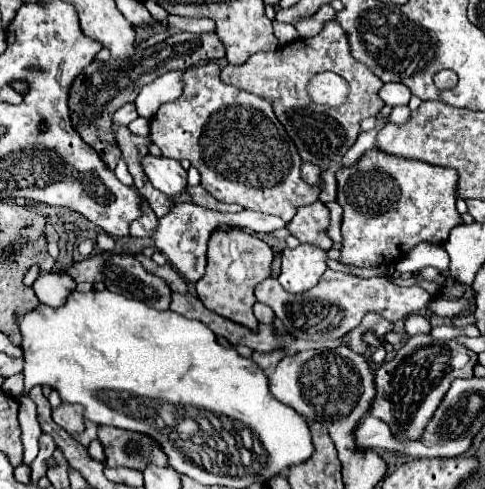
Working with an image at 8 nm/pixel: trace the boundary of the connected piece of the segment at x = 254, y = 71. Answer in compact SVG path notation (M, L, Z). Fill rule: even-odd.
M326 22L320 34L312 38L298 38L286 46L276 48L274 52L256 52L242 66L222 68L220 80L224 84L266 98L272 104L276 118L296 144L302 160L318 164L322 168L336 166L342 154L348 152L348 148L356 142L360 134L360 122L368 116L378 114L378 110L384 106L376 98L376 90L380 90L382 82L364 64L352 58L348 50L348 38L344 38L344 32L340 26L336 26L336 22ZM322 70L342 72L342 78L350 86L346 102L338 108L316 106L306 96L308 80Z

